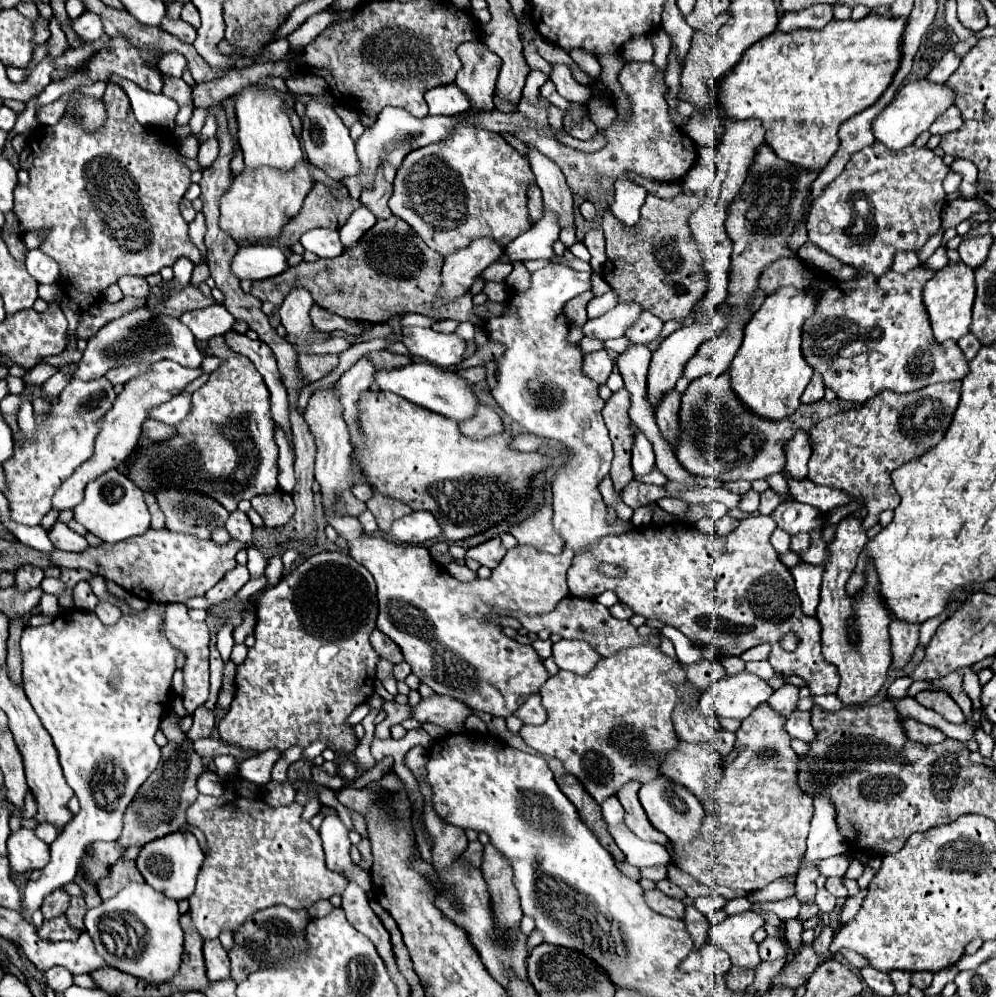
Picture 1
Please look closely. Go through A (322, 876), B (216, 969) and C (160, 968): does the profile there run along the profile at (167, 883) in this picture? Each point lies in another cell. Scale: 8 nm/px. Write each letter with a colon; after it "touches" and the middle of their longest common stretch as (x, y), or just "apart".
A: touches (198, 876)
B: apart
C: touches (160, 892)

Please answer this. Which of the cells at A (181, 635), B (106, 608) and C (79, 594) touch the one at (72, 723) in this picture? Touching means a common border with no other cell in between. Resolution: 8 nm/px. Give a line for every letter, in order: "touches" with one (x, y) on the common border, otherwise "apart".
A: touches (168, 636)
B: touches (104, 622)
C: touches (84, 610)

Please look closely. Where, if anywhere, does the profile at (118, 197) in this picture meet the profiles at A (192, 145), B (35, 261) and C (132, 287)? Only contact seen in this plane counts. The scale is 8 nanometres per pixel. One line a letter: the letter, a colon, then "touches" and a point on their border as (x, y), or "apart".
A: touches (178, 150)
B: touches (53, 260)
C: touches (131, 275)

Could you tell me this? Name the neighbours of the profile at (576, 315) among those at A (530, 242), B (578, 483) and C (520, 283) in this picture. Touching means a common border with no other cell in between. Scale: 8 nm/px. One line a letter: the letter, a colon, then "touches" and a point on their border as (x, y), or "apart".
A: apart
B: touches (569, 300)
C: apart

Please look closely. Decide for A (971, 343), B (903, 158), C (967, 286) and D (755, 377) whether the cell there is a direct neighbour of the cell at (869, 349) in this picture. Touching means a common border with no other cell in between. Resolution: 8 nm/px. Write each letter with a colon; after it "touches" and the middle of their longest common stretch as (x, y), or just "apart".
A: touches (962, 351)
B: touches (873, 274)
C: touches (928, 317)
D: touches (804, 324)

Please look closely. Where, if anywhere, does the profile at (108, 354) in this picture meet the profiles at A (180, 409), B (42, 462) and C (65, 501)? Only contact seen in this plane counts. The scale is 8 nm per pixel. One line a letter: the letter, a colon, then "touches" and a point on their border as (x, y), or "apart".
A: apart
B: touches (86, 380)
C: touches (177, 362)

